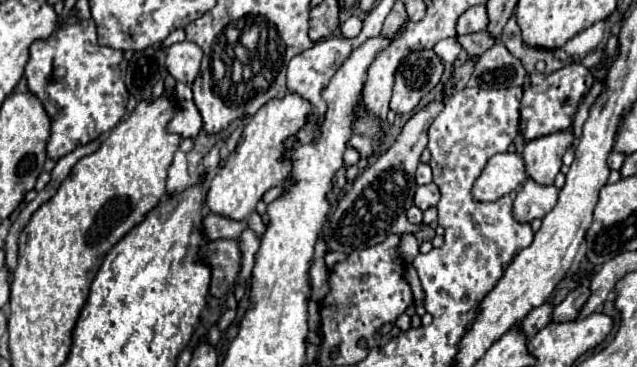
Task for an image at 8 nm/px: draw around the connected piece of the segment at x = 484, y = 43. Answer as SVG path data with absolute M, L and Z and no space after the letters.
M477 31L477 33L467 33L467 35L457 35L457 41L461 45L461 49L471 55L471 57L477 57L481 53L485 53L487 49L491 49L497 41L487 35L485 31Z

